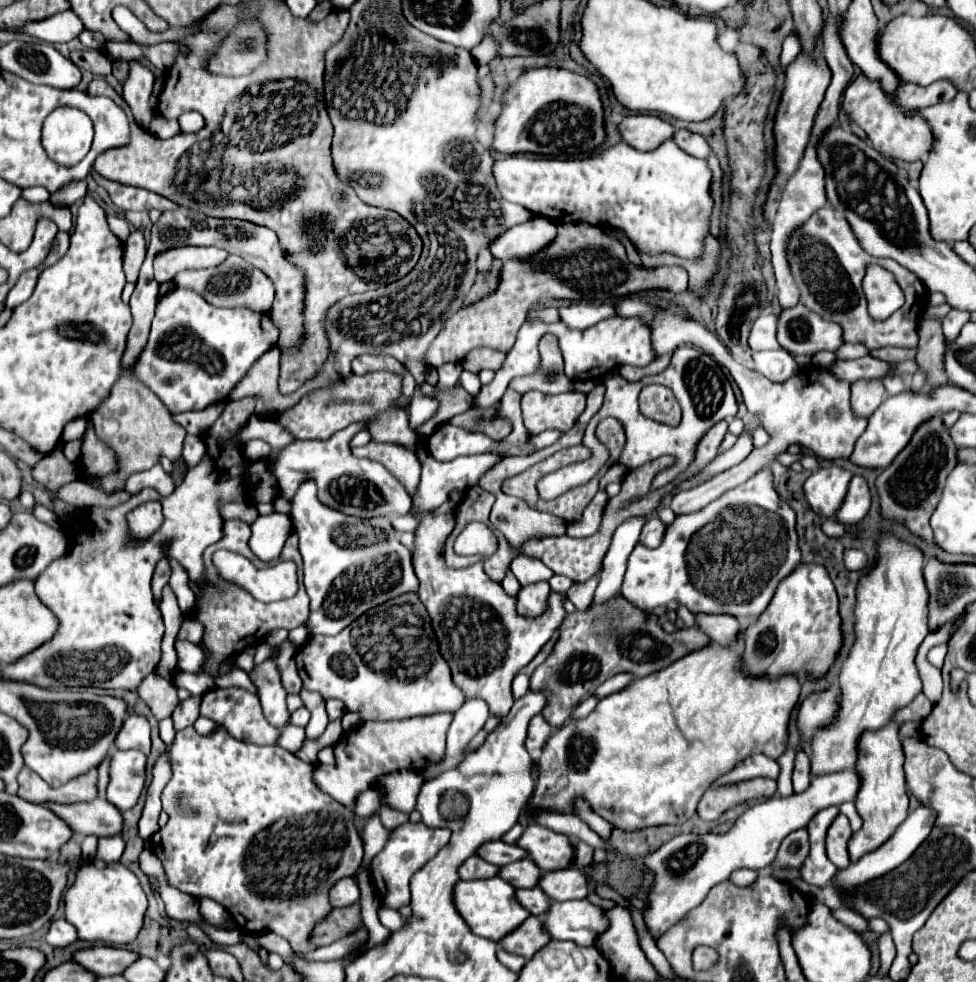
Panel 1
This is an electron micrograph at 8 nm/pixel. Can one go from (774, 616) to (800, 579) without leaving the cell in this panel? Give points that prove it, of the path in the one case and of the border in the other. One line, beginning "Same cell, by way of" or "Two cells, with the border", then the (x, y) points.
Same cell, by way of (794, 609)

